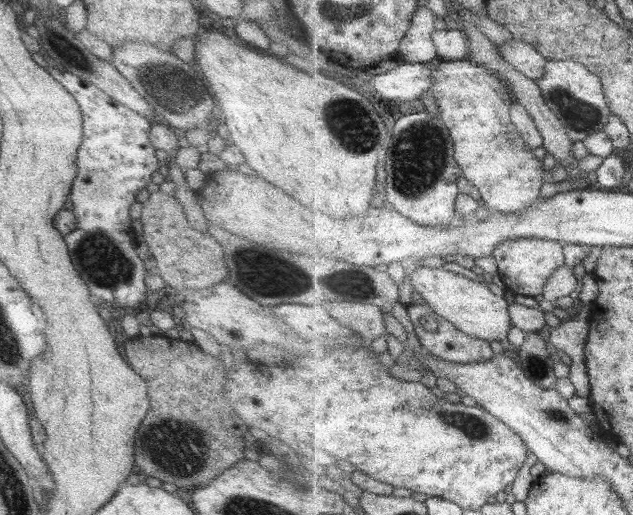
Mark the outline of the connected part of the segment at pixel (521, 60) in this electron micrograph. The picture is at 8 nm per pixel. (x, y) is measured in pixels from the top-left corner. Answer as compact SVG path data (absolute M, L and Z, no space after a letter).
M524 40L506 41L498 46L503 57L508 64L512 64L516 70L533 80L542 79L546 73L548 60L542 55L534 45Z

